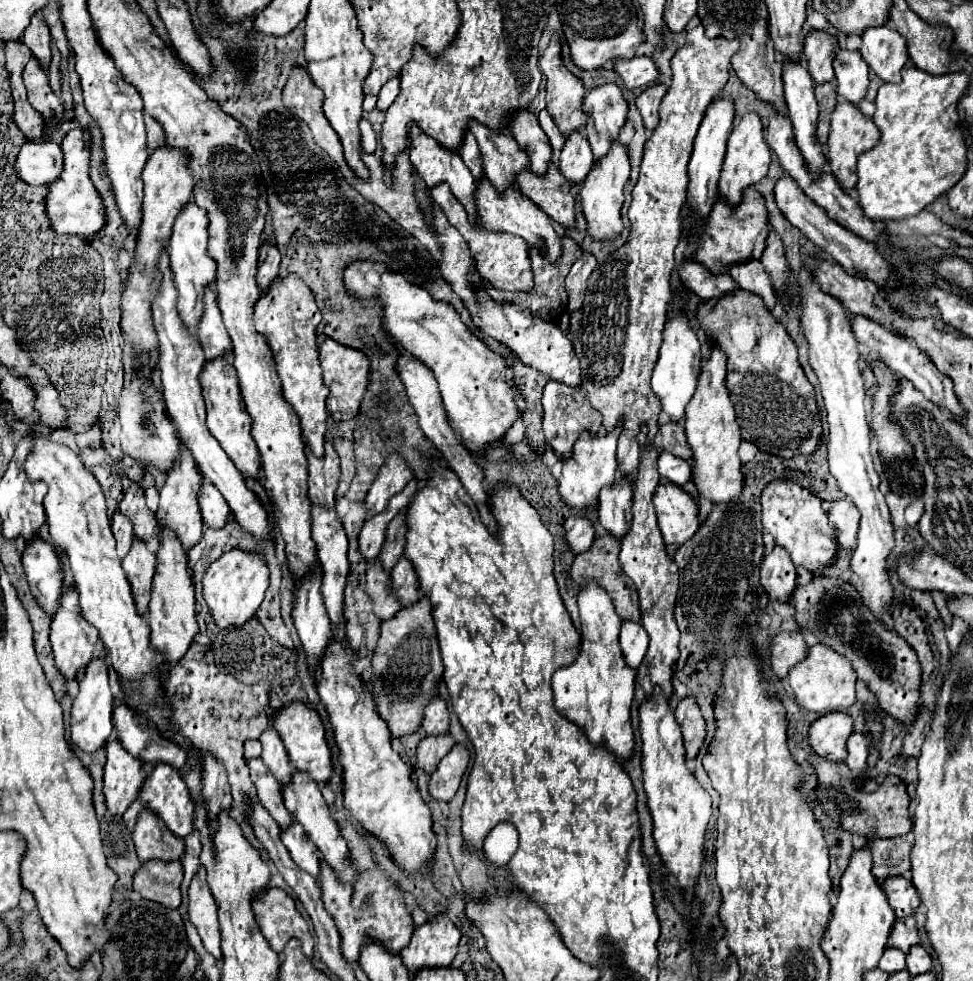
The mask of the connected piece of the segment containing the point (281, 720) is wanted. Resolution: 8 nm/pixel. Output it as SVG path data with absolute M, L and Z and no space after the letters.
M291 703L291 705L287 705L275 713L271 725L279 731L283 743L285 743L285 749L289 753L293 769L311 773L311 777L319 783L327 783L331 779L331 775L333 775L331 747L325 739L325 727L321 723L321 717L315 709L311 709L305 703Z

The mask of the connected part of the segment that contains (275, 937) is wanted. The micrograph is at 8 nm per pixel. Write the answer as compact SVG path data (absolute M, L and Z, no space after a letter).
M277 887L267 889L265 895L255 899L253 911L257 915L261 933L265 935L275 953L281 955L287 941L297 937L301 941L307 959L313 959L315 941L313 935L309 933L309 925L297 911L295 901L283 889Z

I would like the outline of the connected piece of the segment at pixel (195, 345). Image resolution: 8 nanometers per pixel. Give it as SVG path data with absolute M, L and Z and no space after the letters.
M167 253L161 255L159 271L161 271L163 279L161 279L159 295L153 301L153 323L155 323L155 329L157 329L157 337L159 337L159 353L161 353L159 355L159 371L161 371L163 399L165 399L167 411L173 417L173 423L175 423L175 429L179 431L181 441L193 453L203 477L221 491L221 495L225 497L227 505L231 507L231 513L235 515L237 523L247 533L251 533L255 539L267 541L267 539L271 539L273 527L269 523L269 515L267 515L265 507L247 489L243 475L237 471L233 461L229 461L229 457L223 453L221 445L215 441L215 437L209 433L209 429L205 425L205 401L203 401L201 383L199 383L199 373L205 365L205 355L201 353L199 341L195 341L195 337L189 337L189 333L183 327L179 313L175 309L177 289L173 289L173 275L171 275L171 269L169 269Z

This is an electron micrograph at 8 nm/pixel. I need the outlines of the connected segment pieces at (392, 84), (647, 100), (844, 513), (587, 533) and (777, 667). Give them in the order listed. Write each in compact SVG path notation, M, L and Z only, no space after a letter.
M399 79L387 81L387 83L381 87L381 91L379 91L379 97L377 97L377 109L379 109L379 111L387 111L389 105L395 101L397 93L399 93Z
M655 83L651 87L647 87L639 97L637 97L637 109L643 117L643 123L649 131L653 131L657 127L659 121L659 105L661 99L667 93L667 85L665 83Z
M845 499L833 501L833 507L829 509L829 521L837 529L839 545L847 551L853 551L857 547L859 519L861 515L857 513L857 507L851 501Z
M573 515L569 519L565 519L565 531L567 531L567 541L571 545L571 551L575 555L587 551L593 545L595 539L595 529L591 525L591 521L583 515Z
M789 631L779 633L771 641L771 667L777 677L787 677L789 669L807 657L809 645L803 641L801 633Z

